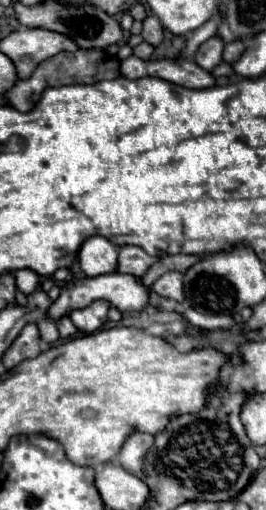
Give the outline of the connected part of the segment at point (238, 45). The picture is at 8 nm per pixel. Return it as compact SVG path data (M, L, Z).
M234 40L234 42L226 44L226 46L224 46L224 62L232 64L234 60L238 60L238 58L242 56L244 48L246 48L246 46L244 46L244 42L242 42L242 40Z

